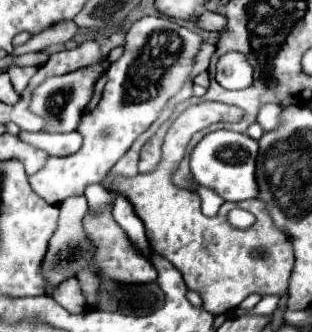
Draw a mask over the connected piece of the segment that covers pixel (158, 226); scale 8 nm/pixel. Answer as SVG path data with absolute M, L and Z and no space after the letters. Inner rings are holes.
M199 102L177 116L169 128L163 144L161 166L149 174L137 174L130 178L116 177L111 190L123 195L133 206L135 214L143 220L149 244L153 252L167 258L183 276L189 290L199 292L203 306L211 314L225 314L239 306L243 298L257 292L261 296L275 294L283 296L289 288L289 276L293 270L293 246L271 220L263 200L225 202L223 212L209 218L201 212L201 198L197 192L181 190L171 182L171 174L179 168L191 136L215 122L239 122L243 112L235 106L219 102ZM233 208L249 210L255 216L255 224L239 230L227 222L227 214ZM253 250L265 250L267 256L255 258Z

